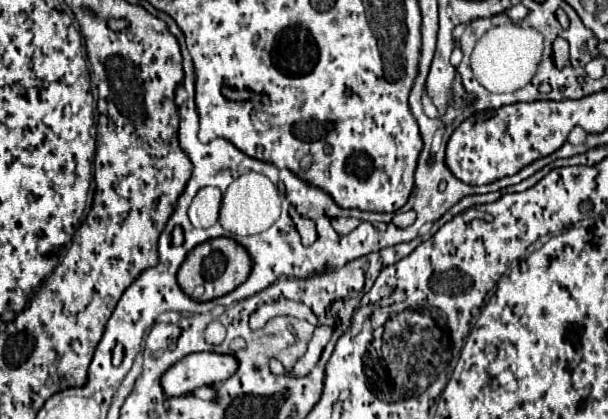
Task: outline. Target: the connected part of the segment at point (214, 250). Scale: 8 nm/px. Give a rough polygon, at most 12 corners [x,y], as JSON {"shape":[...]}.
{"shape":[[233,238],[195,246],[177,272],[191,296],[203,302],[235,290],[253,268]]}

